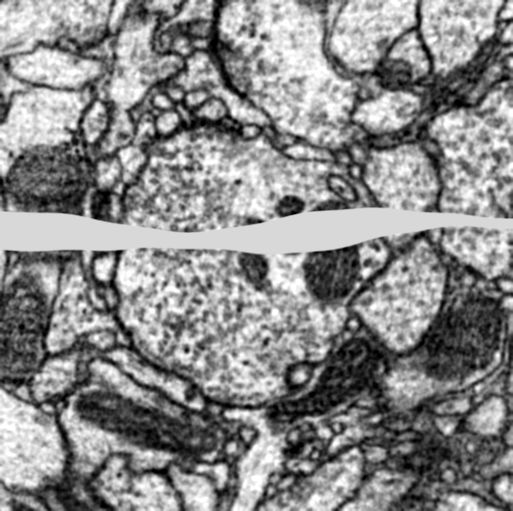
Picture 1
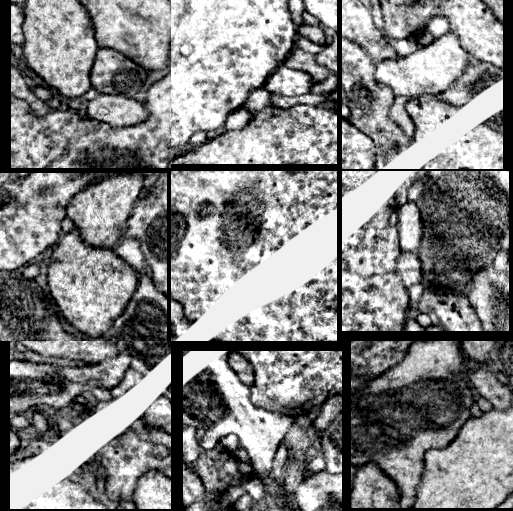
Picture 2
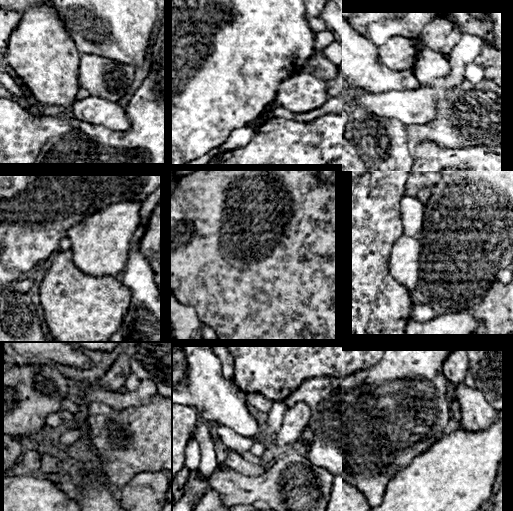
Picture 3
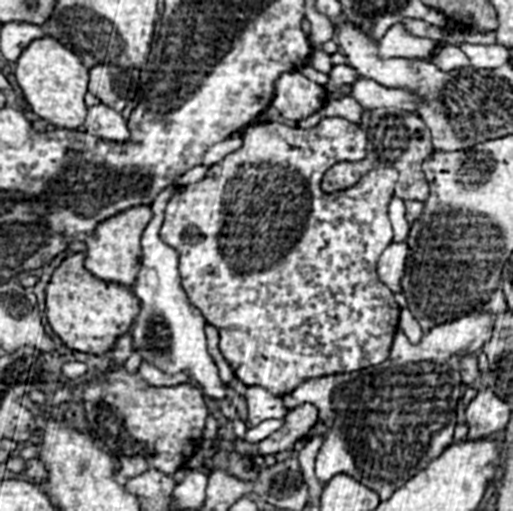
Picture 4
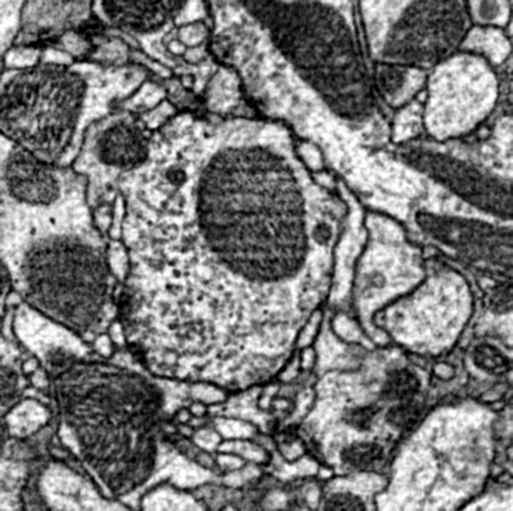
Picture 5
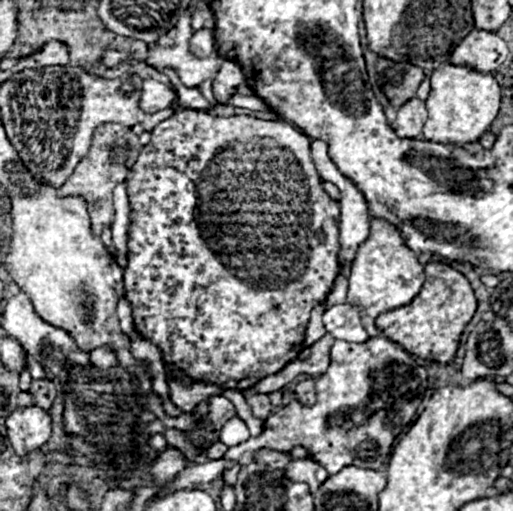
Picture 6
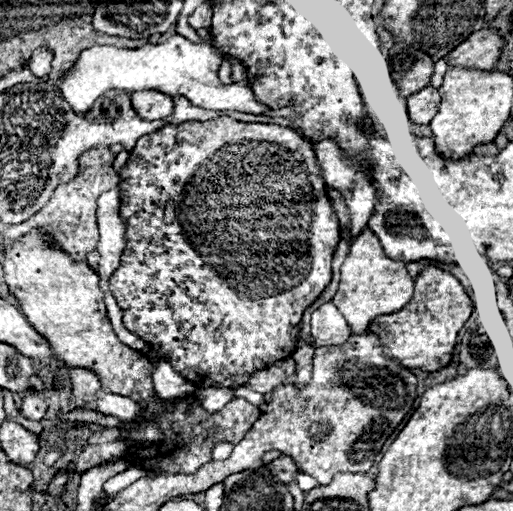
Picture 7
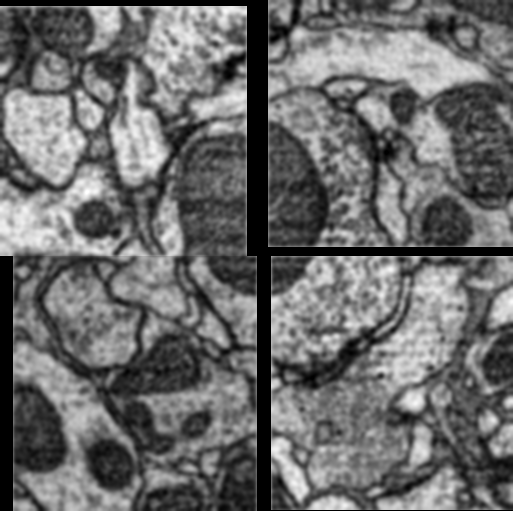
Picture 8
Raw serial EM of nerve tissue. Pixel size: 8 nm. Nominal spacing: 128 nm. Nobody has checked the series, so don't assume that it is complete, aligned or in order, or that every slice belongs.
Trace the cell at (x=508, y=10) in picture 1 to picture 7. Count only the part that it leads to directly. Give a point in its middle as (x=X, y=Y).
(x=483, y=50)

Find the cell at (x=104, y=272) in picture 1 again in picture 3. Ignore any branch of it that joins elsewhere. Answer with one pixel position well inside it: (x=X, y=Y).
(x=411, y=209)

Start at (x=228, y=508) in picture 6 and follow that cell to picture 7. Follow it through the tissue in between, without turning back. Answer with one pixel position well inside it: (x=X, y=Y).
(x=214, y=497)

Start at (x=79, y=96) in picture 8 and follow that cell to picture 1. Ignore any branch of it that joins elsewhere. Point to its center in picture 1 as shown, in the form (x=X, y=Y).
(x=393, y=111)

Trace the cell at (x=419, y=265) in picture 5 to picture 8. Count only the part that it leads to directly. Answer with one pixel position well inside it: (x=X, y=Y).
(x=149, y=281)

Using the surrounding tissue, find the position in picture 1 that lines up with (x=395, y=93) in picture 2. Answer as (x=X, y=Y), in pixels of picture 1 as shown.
(x=99, y=90)

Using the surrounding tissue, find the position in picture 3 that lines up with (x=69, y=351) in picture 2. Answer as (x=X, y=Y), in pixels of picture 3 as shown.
(x=71, y=365)

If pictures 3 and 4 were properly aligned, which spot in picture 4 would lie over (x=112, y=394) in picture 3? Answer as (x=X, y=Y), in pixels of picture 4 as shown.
(x=109, y=393)

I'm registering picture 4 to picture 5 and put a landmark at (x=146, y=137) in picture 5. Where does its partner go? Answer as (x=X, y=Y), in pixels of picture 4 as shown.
(x=366, y=137)

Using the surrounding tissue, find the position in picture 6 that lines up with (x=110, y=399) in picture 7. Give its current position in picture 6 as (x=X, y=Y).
(x=119, y=393)

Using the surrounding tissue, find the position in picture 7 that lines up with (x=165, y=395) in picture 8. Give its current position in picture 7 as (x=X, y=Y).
(x=348, y=403)

